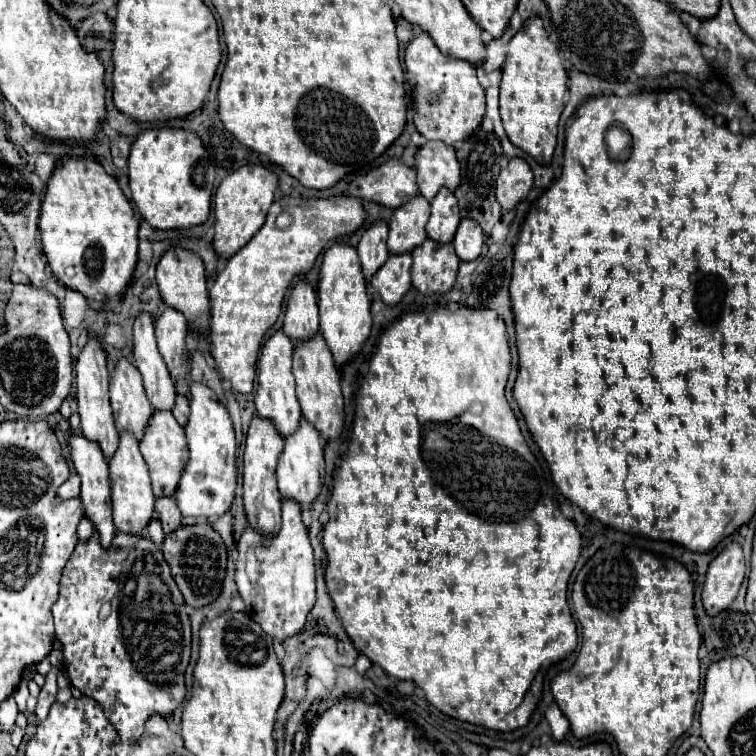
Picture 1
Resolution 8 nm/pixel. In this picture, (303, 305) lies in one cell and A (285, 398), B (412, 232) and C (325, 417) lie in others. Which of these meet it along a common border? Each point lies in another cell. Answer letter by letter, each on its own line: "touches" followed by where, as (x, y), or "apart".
A: touches (288, 336)
B: apart
C: touches (307, 338)

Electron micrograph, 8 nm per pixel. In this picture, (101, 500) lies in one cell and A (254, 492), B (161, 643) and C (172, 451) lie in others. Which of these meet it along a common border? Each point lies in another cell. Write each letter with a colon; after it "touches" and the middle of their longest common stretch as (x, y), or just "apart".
A: apart
B: touches (100, 541)
C: apart

